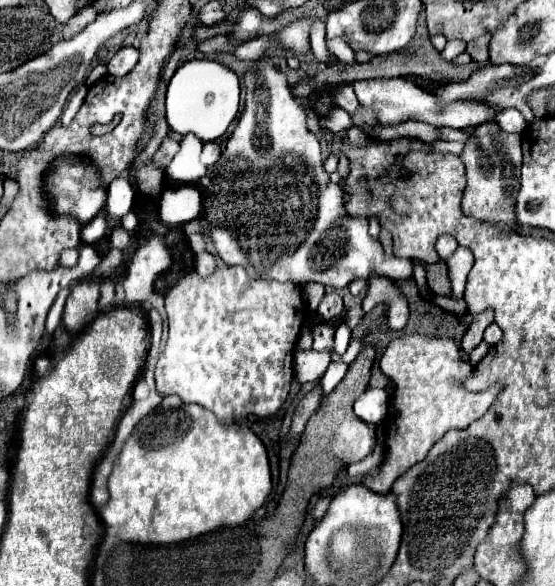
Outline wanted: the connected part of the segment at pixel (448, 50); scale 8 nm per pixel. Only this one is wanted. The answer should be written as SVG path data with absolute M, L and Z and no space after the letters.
M448 40L446 48L440 52L440 56L442 56L444 60L452 60L452 58L456 58L456 56L462 54L462 52L464 52L464 42L462 42L462 40Z

